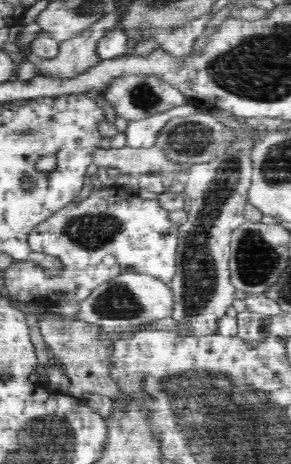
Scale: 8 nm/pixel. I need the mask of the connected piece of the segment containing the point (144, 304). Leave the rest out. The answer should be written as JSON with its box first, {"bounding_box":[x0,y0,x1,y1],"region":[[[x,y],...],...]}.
{"bounding_box":[75,270,174,334],"region":[[[129,270],[96,287],[87,300],[80,303],[75,319],[100,325],[107,334],[120,333],[128,328],[145,327],[153,321],[172,316],[174,303],[167,283],[149,274]]]}

